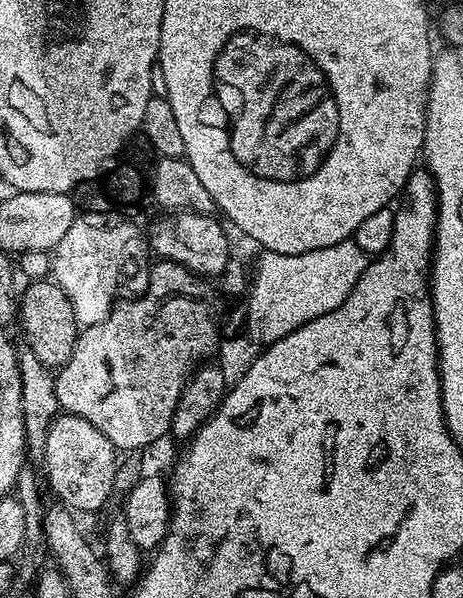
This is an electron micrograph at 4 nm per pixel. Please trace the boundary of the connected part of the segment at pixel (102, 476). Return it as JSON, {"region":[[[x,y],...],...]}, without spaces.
{"region":[[[59,413],[48,429],[47,443],[42,459],[46,463],[46,479],[54,490],[53,498],[75,513],[81,511],[101,512],[115,494],[114,478],[120,464],[119,452],[84,417]]]}

